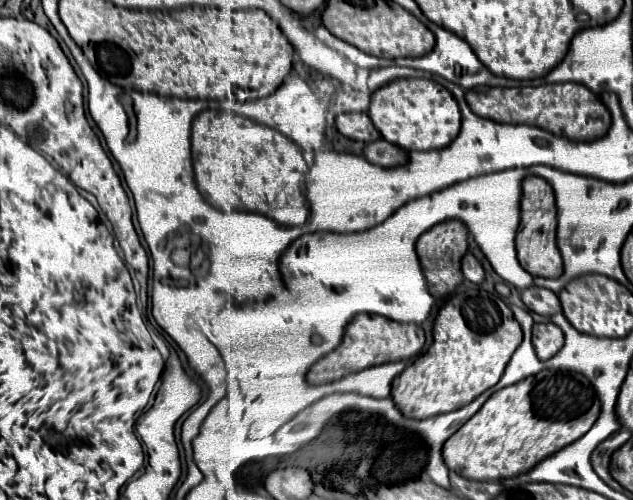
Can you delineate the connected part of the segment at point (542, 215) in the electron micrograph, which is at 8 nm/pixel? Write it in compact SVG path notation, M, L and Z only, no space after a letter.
M526 176L524 178L524 194L520 200L520 228L516 234L516 250L518 250L518 262L520 266L530 272L532 276L542 276L542 278L558 278L564 272L562 266L562 256L556 246L556 198L552 186L540 178L540 176Z

